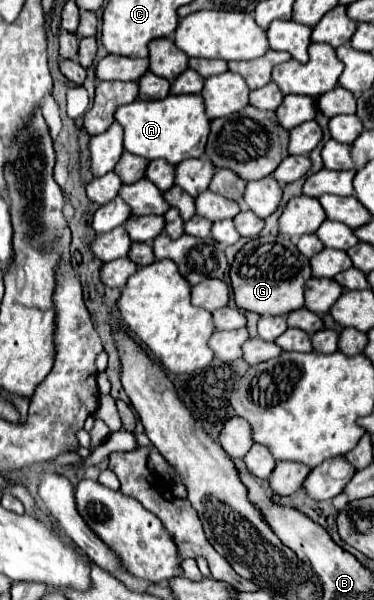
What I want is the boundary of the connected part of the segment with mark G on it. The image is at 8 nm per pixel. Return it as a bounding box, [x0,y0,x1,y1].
[231,236,309,316]

